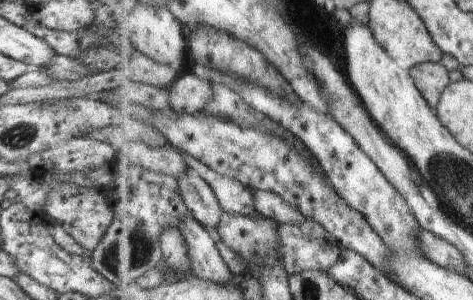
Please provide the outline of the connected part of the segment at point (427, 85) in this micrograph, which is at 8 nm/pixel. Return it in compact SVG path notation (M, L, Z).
M427 62L411 69L417 85L433 107L441 105L444 93L452 86L451 70L442 62Z

